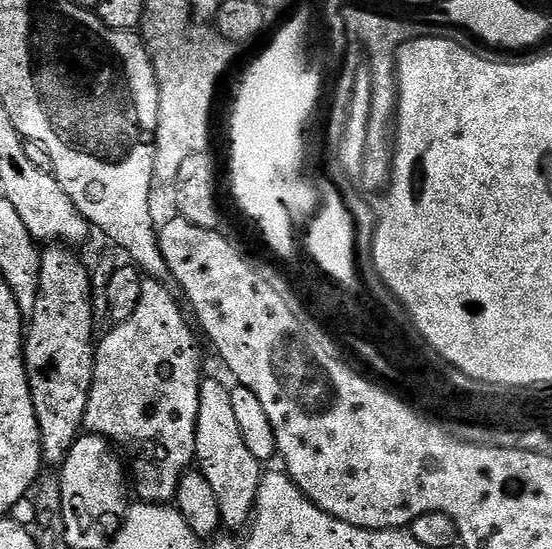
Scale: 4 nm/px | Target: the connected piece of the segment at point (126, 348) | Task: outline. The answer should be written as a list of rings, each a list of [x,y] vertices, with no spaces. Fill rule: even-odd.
[[[148,278],[142,279],[139,306],[135,306],[135,314],[131,314],[127,322],[113,324],[96,341],[93,354],[93,381],[91,394],[87,398],[84,431],[102,436],[121,452],[125,451],[123,456],[131,473],[131,484],[137,487],[136,499],[146,504],[169,504],[176,501],[179,482],[183,474],[190,471],[197,455],[195,438],[199,418],[199,390],[203,379],[201,352],[197,349],[198,333],[191,322],[189,325],[177,303],[178,297],[173,296],[167,286]]]

